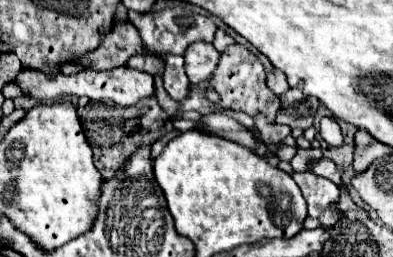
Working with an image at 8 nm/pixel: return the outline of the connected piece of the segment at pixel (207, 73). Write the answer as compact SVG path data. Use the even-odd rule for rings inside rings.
M192 43L186 53L186 75L190 83L198 85L212 77L212 71L216 71L216 63L220 63L220 53L212 47L212 43Z

